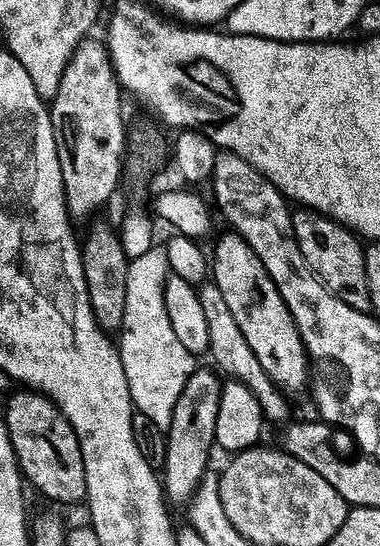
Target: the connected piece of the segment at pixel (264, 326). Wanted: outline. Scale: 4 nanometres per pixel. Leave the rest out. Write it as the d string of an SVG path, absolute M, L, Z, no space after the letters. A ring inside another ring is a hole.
M236 232L229 233L220 235L218 243L214 246L212 280L216 284L216 288L220 288L220 293L224 295L224 301L227 302L228 309L232 312L232 320L236 320L240 332L244 332L244 340L248 340L248 348L252 348L252 352L256 352L256 360L260 360L260 368L264 368L264 372L268 372L268 376L278 385L278 389L283 394L287 396L298 394L305 386L307 389L312 378L310 363L300 332L280 296L276 284L272 284L264 264L260 264L260 256L256 256L256 252L252 252L252 248L248 244L248 240L244 240L244 236L240 236Z

